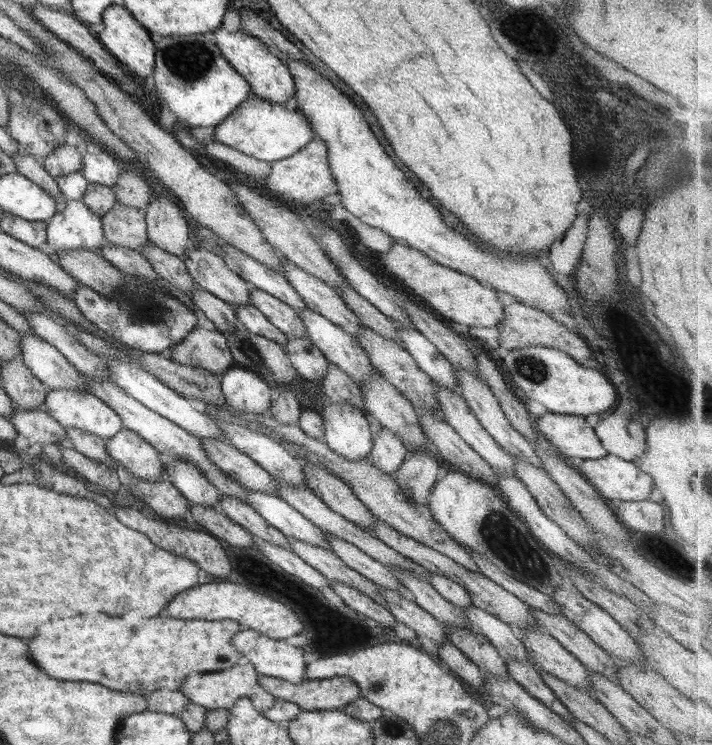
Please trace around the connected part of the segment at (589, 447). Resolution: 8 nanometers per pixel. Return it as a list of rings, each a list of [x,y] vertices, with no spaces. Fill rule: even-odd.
[[[550,411],[544,413],[538,417],[536,422],[536,428],[542,432],[543,437],[551,442],[555,446],[559,453],[562,453],[566,458],[582,458],[583,460],[598,460],[598,458],[604,458],[608,451],[604,448],[604,445],[598,439],[598,435],[594,432],[594,429],[586,417],[576,415],[554,414]]]

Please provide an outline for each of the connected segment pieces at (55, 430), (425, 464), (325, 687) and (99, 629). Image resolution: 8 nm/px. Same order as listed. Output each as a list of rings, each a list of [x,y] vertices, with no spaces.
[[[15,406],[10,419],[17,434],[22,434],[31,443],[38,443],[41,446],[50,443],[69,443],[65,428],[44,408],[18,409],[18,406]]]
[[[416,451],[403,461],[394,478],[406,496],[416,504],[427,504],[432,487],[441,477],[443,470],[431,451]]]
[[[260,675],[259,684],[275,699],[292,702],[303,711],[336,710],[361,698],[358,684],[346,677],[291,683]]]
[[[130,610],[124,616],[92,614],[54,620],[28,642],[28,653],[49,678],[91,682],[109,690],[146,696],[162,688],[179,691],[192,672],[218,672],[241,663],[238,649],[230,643],[238,631],[236,621],[142,618],[142,614]]]

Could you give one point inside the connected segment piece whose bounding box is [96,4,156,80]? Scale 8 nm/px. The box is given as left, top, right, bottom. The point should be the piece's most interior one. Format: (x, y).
(129, 42)

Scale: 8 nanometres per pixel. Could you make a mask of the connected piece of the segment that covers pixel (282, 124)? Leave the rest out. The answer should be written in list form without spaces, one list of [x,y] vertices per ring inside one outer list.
[[[252,94],[252,98],[240,103],[226,120],[215,126],[213,141],[247,154],[258,160],[279,161],[296,154],[308,142],[316,138],[312,125],[298,108],[288,111],[286,105],[276,104]]]

